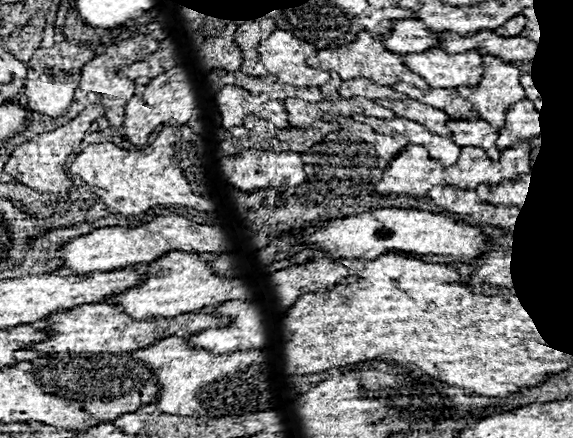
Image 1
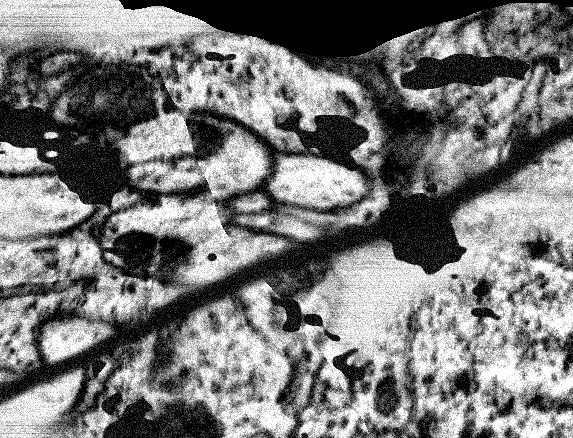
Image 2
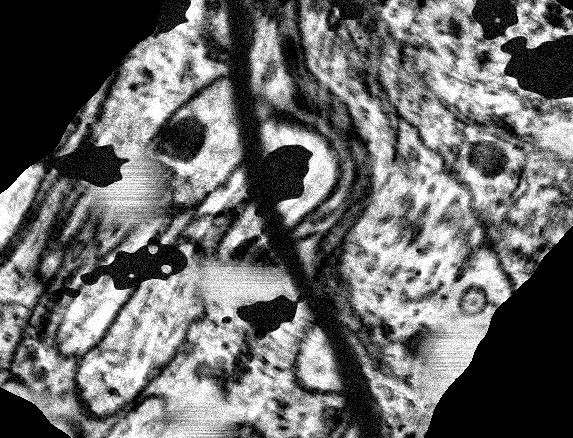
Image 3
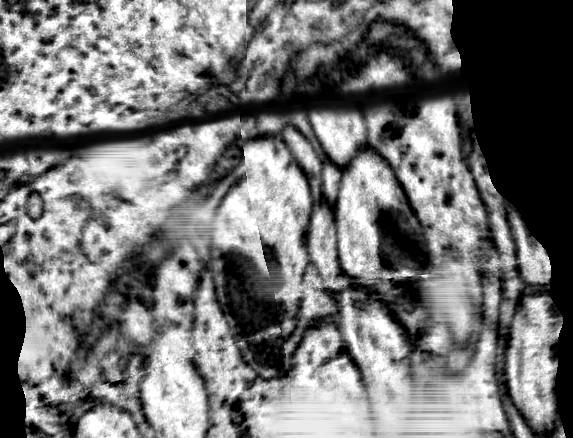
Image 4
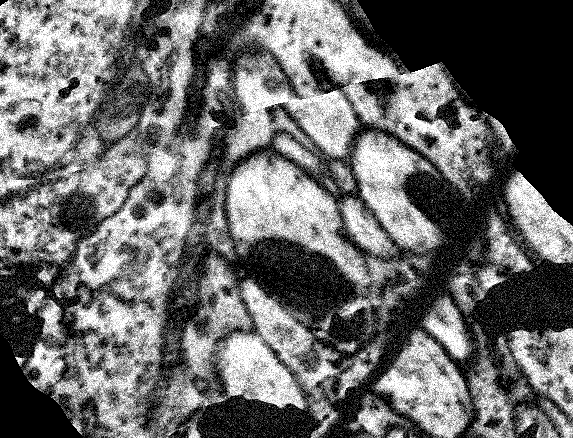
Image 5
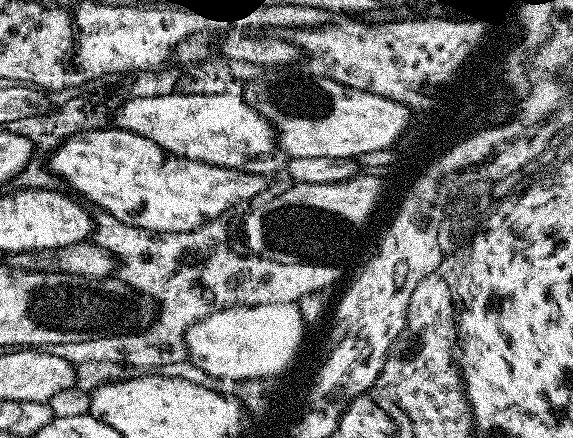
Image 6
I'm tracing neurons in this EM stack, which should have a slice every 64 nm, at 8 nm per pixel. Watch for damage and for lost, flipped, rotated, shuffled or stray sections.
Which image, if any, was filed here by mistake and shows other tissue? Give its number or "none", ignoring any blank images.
1

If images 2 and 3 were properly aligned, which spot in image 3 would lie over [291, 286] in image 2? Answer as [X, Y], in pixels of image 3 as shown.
[351, 191]

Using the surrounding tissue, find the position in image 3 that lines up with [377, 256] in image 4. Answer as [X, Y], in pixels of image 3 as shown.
[200, 154]

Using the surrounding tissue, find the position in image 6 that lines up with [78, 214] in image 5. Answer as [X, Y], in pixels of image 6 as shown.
[405, 349]

